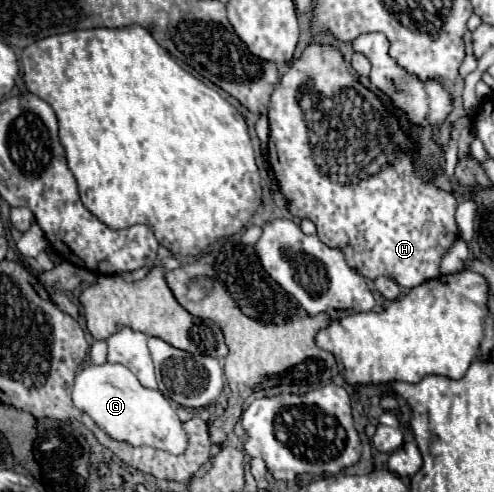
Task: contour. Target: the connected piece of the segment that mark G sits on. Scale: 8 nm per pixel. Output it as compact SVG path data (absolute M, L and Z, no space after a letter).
M107 362L103 366L91 364L83 368L75 378L73 404L87 412L95 424L115 440L125 440L133 446L159 448L169 454L183 454L187 450L189 438L169 400L159 390L141 386L137 376L121 364Z

